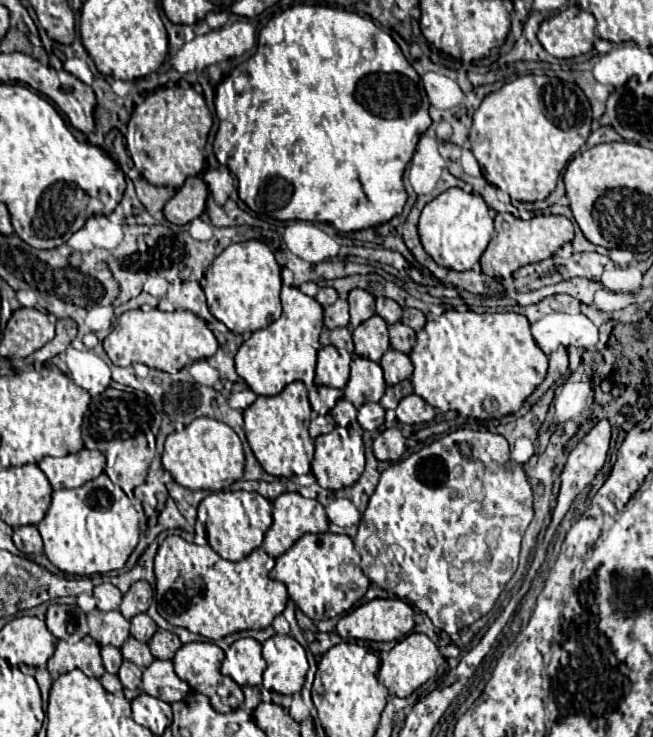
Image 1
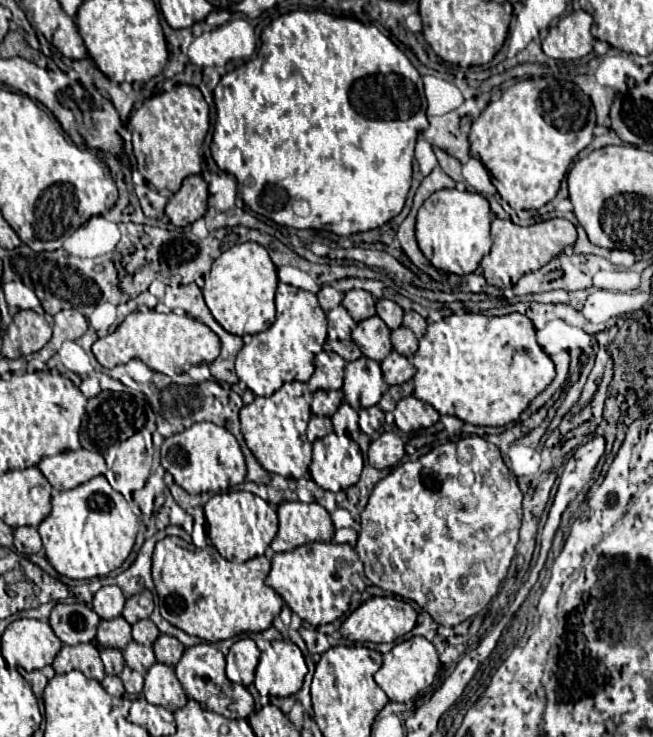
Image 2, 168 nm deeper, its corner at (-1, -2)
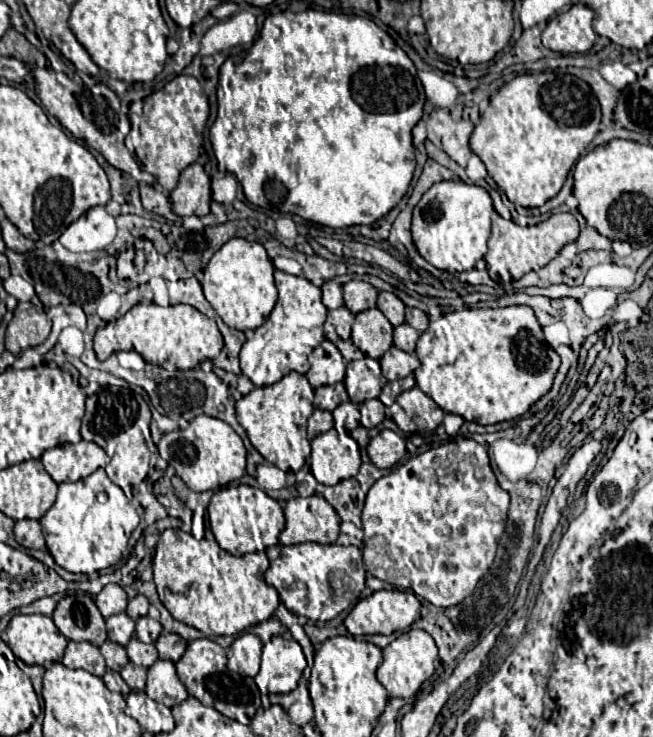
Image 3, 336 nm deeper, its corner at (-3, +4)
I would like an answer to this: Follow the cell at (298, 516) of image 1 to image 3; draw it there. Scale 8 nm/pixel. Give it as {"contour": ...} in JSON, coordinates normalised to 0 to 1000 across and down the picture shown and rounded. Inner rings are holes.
{"contour":[[[493,673],[441,678],[435,700],[438,716],[429,725],[429,738],[505,738],[515,735],[521,725],[521,703]]]}

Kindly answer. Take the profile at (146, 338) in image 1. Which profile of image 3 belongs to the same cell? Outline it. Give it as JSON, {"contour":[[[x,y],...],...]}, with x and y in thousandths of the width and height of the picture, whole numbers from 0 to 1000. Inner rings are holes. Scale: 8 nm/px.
{"contour":[[[208,412],[181,434],[165,437],[159,448],[153,445],[144,456],[144,478],[150,488],[162,488],[175,478],[205,472],[224,491],[242,494],[262,505],[294,501],[312,488],[331,486],[340,469],[343,464],[331,437],[288,412],[260,414],[257,418],[239,412]]]}

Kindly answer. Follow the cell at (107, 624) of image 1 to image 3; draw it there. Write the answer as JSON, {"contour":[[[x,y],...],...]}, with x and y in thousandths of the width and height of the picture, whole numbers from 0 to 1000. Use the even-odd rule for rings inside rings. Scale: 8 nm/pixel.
{"contour":[[[184,830],[184,833],[175,833],[162,841],[162,849],[165,849],[165,866],[178,874],[187,874],[193,877],[196,868],[205,863],[205,844],[196,833]]]}

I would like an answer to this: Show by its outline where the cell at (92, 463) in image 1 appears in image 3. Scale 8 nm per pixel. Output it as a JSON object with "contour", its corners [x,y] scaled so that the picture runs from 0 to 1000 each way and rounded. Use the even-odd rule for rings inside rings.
{"contour":[[[123,597],[119,602],[95,602],[64,616],[64,630],[83,654],[116,654],[135,649],[150,635],[168,627],[165,616],[144,600]]]}

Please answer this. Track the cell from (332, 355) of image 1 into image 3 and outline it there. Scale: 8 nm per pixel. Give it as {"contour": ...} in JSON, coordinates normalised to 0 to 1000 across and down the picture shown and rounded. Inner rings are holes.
{"contour":[[[496,461],[490,469],[484,469],[472,483],[472,491],[475,491],[475,502],[469,505],[469,513],[478,526],[496,521],[515,521],[527,516],[530,507],[527,486],[505,461]]]}

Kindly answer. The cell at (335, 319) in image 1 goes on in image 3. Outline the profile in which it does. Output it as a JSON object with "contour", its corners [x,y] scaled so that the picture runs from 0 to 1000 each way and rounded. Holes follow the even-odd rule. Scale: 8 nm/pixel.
{"contour":[[[524,415],[518,421],[502,422],[499,437],[496,438],[498,459],[507,464],[518,460],[533,461],[539,437],[542,437],[542,426],[530,415]]]}

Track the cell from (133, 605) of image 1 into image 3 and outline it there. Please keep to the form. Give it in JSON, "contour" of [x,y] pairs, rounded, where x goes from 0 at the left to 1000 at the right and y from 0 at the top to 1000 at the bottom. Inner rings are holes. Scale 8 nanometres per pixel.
{"contour":[[[211,806],[211,809],[205,809],[205,811],[196,817],[193,833],[196,833],[202,841],[211,841],[214,836],[224,836],[224,833],[227,833],[227,822],[230,822],[227,811],[217,809],[217,806]]]}

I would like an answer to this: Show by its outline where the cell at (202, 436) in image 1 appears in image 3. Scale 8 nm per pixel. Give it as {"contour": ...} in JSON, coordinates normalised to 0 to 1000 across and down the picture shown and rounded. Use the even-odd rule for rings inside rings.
{"contour":[[[306,564],[291,573],[285,583],[251,589],[245,597],[245,619],[266,632],[270,643],[297,668],[315,668],[346,659],[377,643],[378,611],[371,594],[340,570],[325,564]]]}

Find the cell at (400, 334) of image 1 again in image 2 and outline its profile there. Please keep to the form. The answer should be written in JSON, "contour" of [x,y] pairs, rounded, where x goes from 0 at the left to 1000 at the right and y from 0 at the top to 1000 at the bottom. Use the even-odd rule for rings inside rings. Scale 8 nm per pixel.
{"contour":[[[613,442],[613,445],[600,448],[600,469],[609,480],[616,480],[628,488],[640,472],[640,459],[625,445]]]}

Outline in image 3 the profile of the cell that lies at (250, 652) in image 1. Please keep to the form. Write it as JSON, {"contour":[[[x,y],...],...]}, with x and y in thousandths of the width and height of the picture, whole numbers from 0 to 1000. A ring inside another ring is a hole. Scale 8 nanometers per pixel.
{"contour":[[[371,860],[349,879],[349,906],[361,915],[392,917],[398,909],[398,885],[398,866],[389,860]]]}

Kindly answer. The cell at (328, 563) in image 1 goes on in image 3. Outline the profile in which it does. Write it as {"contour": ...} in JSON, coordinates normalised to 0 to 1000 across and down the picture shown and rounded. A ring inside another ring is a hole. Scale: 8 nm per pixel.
{"contour":[[[462,735],[450,741],[423,738],[407,749],[413,757],[413,771],[407,773],[404,784],[426,801],[432,820],[453,836],[493,844],[508,841],[524,828],[536,825],[557,801],[560,773],[554,765],[551,744],[542,749],[542,741]]]}

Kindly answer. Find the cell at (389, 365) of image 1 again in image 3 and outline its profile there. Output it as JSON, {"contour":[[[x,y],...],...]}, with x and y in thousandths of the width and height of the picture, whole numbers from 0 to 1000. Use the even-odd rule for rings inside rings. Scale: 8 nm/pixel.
{"contour":[[[600,469],[585,486],[582,486],[582,497],[585,497],[585,507],[594,513],[594,516],[613,516],[613,513],[622,513],[628,510],[640,497],[640,486]]]}

